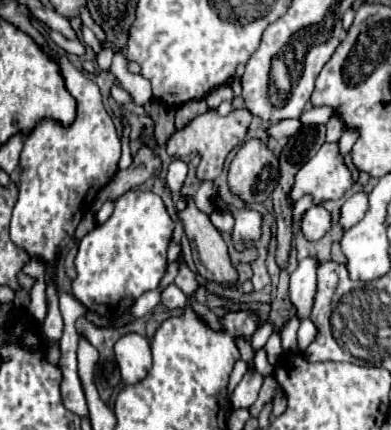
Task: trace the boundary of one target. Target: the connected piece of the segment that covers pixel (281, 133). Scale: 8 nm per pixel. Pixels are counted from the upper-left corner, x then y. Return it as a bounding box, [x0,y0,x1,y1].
[269,119,303,137]

